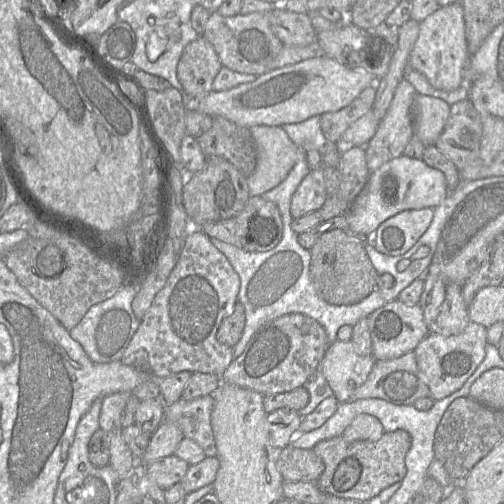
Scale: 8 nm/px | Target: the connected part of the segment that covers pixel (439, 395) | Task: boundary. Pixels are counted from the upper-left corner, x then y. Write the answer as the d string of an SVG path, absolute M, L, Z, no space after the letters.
M472 321L457 335L444 336L433 331L428 333L413 352L433 400L441 400L463 386L484 359L486 343L487 328Z

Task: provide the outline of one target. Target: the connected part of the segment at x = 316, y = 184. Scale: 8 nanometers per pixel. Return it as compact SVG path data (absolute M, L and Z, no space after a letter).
M323 168L311 170L293 194L290 209L292 218L298 219L319 211L327 197Z

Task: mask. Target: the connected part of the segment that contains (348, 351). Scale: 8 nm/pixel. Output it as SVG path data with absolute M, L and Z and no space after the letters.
M336 340L326 350L321 372L337 401L344 403L364 384L375 362L373 355L359 354L351 340Z

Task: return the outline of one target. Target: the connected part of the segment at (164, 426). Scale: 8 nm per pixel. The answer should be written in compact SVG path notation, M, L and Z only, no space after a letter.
M163 420L152 434L139 462L147 466L156 460L174 455L174 451L183 438L184 435L177 425Z

